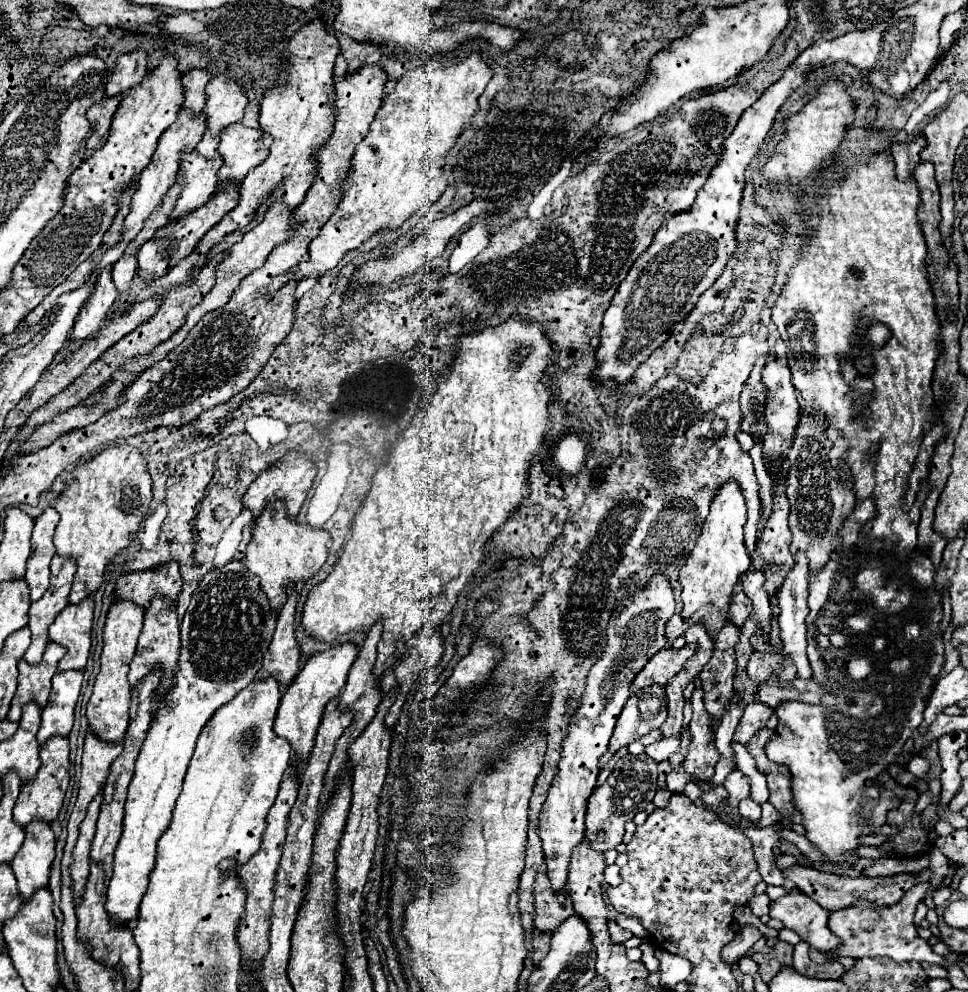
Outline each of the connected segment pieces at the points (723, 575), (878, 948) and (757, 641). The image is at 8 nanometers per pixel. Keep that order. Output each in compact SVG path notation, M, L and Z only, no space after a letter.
M737 482L723 484L715 500L711 502L711 510L703 524L697 546L689 554L689 560L679 574L681 598L683 598L681 616L685 622L701 606L713 606L719 612L729 612L731 602L733 602L733 586L751 566L751 558L747 556L745 544L743 544L745 522L747 522L747 510L745 510L745 502L743 502Z
M921 882L917 886L913 886L911 890L905 892L905 896L889 906L889 908L881 908L881 910L867 910L867 908L843 908L837 912L831 912L829 916L829 928L835 936L839 936L843 940L843 944L837 948L837 952L831 952L831 958L839 958L839 956L851 956L851 958L863 958L863 956L889 956L895 962L909 962L909 960L917 960L917 962L929 962L929 964L943 964L945 956L939 956L931 950L929 942L925 942L919 934L917 928L913 926L913 914L915 914L915 906L925 898L929 890L927 882Z
M757 632L751 638L751 646L753 646L753 654L746 667L747 676L751 680L763 684L769 680L791 682L797 678L796 668L785 658L783 648L773 652L773 648L761 640L761 632Z

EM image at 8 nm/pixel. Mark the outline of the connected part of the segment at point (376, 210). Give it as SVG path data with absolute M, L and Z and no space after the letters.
M471 54L463 62L451 68L435 68L423 66L417 70L409 70L395 86L395 90L385 98L385 104L379 108L375 122L371 124L369 134L361 140L351 160L351 170L341 182L343 196L331 214L331 218L321 226L315 240L309 244L309 260L297 264L293 272L277 276L269 284L269 292L277 292L289 280L303 280L309 276L321 276L329 268L335 268L337 262L343 258L345 252L359 248L373 232L381 228L399 228L415 210L421 206L433 204L445 190L447 180L441 174L441 166L445 164L445 154L455 144L457 136L461 134L463 126L471 122L471 116L479 110L477 98L483 94L485 86L489 84L493 72L481 60L479 54Z

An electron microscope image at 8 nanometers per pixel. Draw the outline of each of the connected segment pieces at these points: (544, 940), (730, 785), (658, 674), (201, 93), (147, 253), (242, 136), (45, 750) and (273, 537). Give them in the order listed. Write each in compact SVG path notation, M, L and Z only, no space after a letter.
M535 930L533 932L533 948L535 948L535 952L533 952L533 964L537 966L537 964L541 964L541 960L547 956L547 952L549 952L549 934L543 934L543 932L539 932L539 930Z
M731 772L729 776L727 776L727 780L725 780L725 790L727 790L727 798L725 798L725 802L729 804L729 806L737 806L743 798L747 798L751 792L749 792L749 780L747 780L747 776L743 776L741 772Z
M685 646L679 652L673 652L671 648L663 648L661 652L657 652L649 664L645 664L645 668L635 676L633 684L631 684L631 694L639 692L645 686L651 684L659 684L665 686L665 682L669 682L677 672L681 672L685 668L685 662L693 656L695 646Z
M191 70L187 72L181 82L185 88L185 100L181 108L193 110L193 116L203 114L203 104L205 104L205 86L211 80L211 76L205 70Z
M227 186L223 192L217 192L217 196L213 196L205 206L201 206L201 208L193 210L191 214L187 214L187 216L183 216L183 218L179 218L179 220L173 220L173 222L165 224L163 228L159 228L159 230L155 232L155 236L153 236L151 240L147 240L147 242L139 248L139 252L137 252L137 256L139 256L137 276L139 276L143 282L153 282L153 280L165 276L181 258L189 256L189 254L195 250L197 242L199 242L217 222L221 222L221 218L223 218L229 210L233 210L233 208L237 206L237 200L239 200L237 188L229 188L229 186Z
M243 122L225 128L217 146L217 152L223 156L223 166L217 172L217 188L225 184L239 186L245 174L265 160L269 144L269 136L265 136L259 128L245 126Z
M53 736L43 748L41 748L41 768L33 782L23 784L21 794L17 798L17 804L13 808L13 820L19 826L27 826L33 820L53 822L59 816L59 810L65 800L65 792L69 786L69 740L63 736Z
M269 504L265 512L255 520L253 538L247 546L245 566L259 576L261 590L269 598L273 612L279 612L285 604L285 592L289 584L311 580L327 560L327 544L331 536L325 530L315 530L307 524L297 524L295 520L285 516L285 508L277 504Z

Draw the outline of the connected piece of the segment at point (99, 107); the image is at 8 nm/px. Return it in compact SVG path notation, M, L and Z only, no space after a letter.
M113 96L113 98L101 100L99 104L93 104L89 108L87 118L93 124L93 130L95 130L95 134L99 138L105 138L107 136L109 126L111 126L111 120L113 120L113 114L119 108L119 102L121 102L121 96Z

